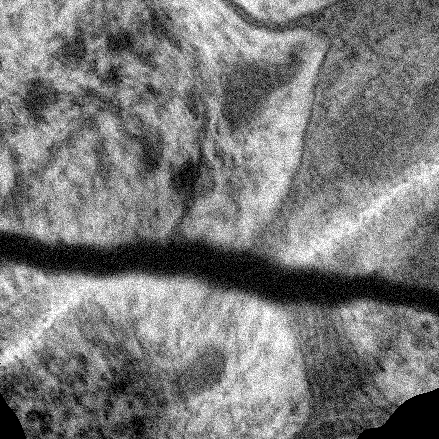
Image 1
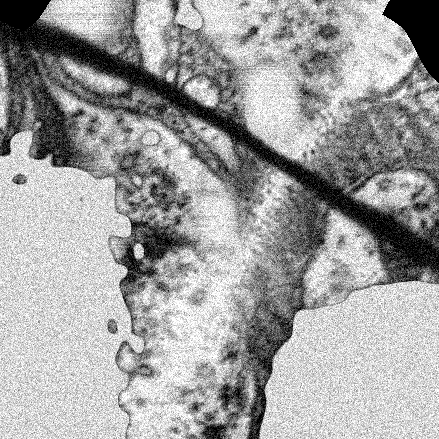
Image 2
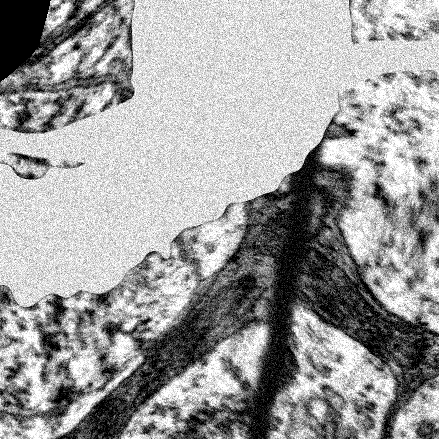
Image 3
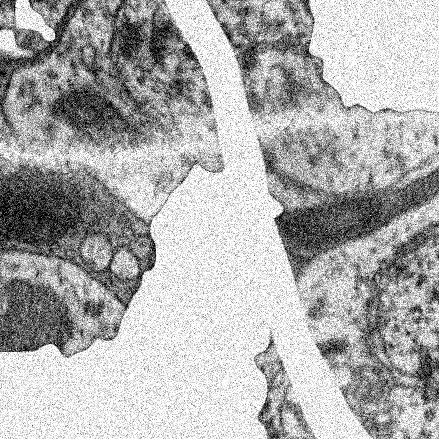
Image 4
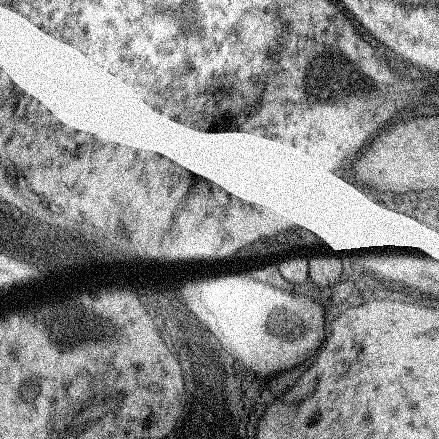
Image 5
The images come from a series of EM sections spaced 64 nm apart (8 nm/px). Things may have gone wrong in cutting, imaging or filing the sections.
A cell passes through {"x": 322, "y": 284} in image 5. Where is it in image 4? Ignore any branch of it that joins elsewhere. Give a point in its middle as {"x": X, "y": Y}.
{"x": 97, "y": 253}

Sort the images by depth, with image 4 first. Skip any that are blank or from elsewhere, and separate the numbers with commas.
4, 1, 3, 2, 5

